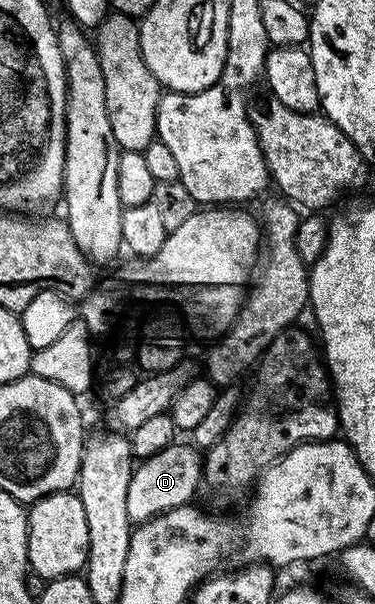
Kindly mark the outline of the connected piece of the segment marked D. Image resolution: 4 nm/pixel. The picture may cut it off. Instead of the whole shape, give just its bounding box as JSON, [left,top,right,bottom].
[128,443,204,523]

